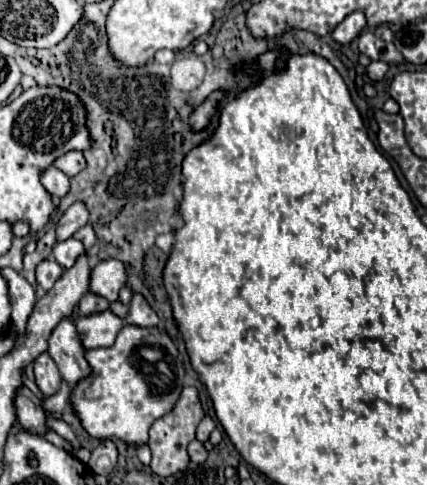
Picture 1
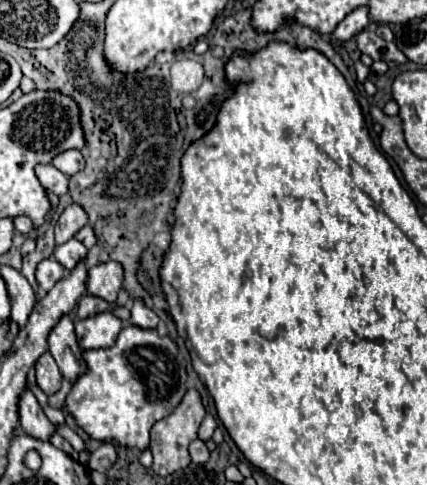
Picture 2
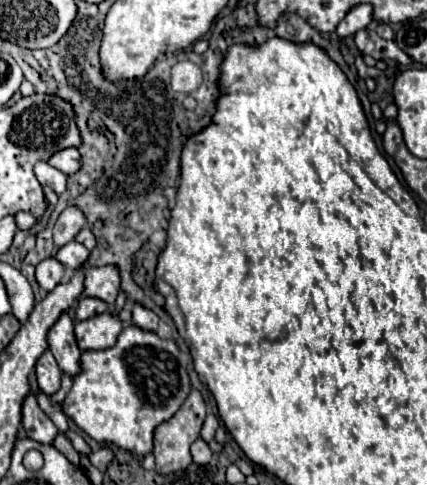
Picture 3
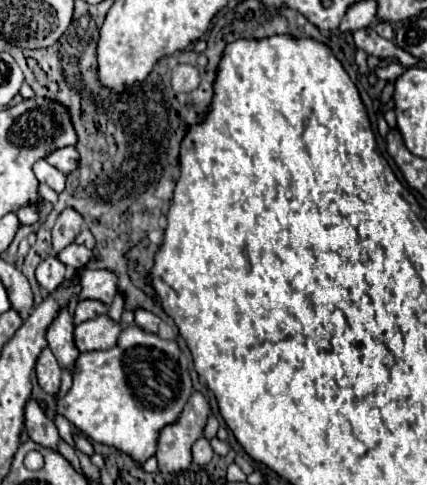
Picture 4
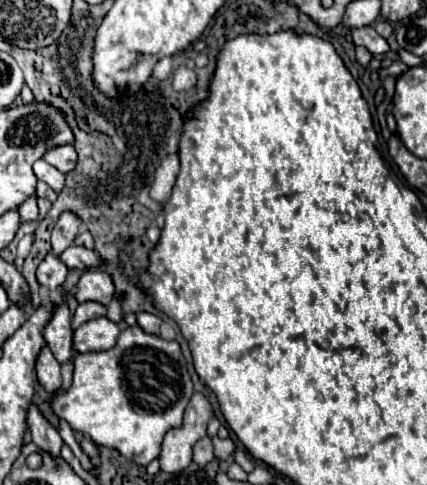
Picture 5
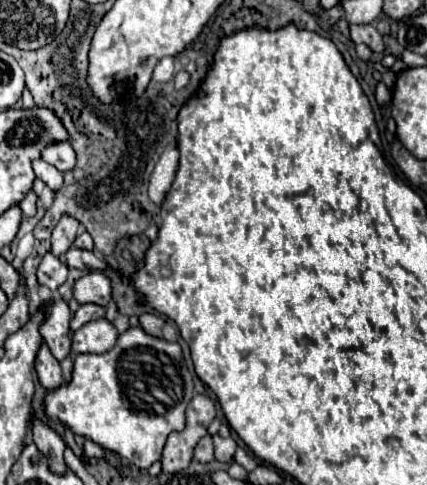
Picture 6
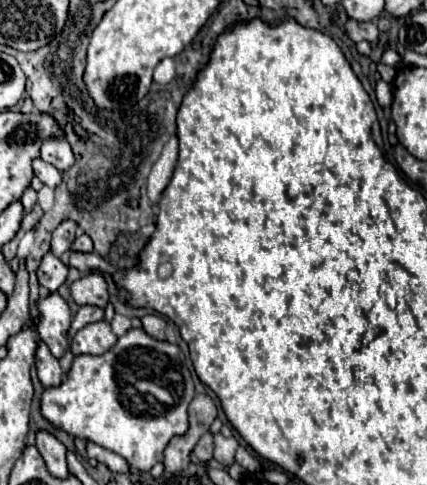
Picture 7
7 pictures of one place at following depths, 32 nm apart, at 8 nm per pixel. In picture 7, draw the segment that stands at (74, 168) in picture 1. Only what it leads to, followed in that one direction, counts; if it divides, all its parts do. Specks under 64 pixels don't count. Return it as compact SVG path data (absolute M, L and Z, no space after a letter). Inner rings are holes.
M48 138L42 144L42 160L56 166L60 172L66 172L74 164L74 152L66 140L60 138Z

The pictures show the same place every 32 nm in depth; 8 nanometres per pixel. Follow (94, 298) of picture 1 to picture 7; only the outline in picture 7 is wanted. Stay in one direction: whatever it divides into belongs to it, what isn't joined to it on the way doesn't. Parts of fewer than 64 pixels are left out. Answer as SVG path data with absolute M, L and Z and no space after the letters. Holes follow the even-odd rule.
M80 306L80 310L76 312L76 316L72 320L72 326L70 326L70 338L74 338L74 334L82 326L86 326L90 322L98 322L102 318L104 318L104 310L102 308L98 308L98 306Z

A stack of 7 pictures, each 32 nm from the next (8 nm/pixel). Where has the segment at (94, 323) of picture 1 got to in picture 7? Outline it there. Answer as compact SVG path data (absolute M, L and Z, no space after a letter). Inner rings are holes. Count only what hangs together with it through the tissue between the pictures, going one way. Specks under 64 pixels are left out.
M100 320L96 324L86 324L76 332L72 338L72 354L104 354L108 348L116 344L116 334L112 332L110 324L106 320Z

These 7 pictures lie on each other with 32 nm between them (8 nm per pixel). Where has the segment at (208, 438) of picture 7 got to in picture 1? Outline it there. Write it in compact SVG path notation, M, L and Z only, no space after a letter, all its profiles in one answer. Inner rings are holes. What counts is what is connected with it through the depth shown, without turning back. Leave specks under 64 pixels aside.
M192 440L190 444L188 444L188 456L190 456L190 460L192 462L196 462L196 464L202 464L204 460L206 460L206 450L204 450L204 446L202 446L202 442L198 442L198 440Z

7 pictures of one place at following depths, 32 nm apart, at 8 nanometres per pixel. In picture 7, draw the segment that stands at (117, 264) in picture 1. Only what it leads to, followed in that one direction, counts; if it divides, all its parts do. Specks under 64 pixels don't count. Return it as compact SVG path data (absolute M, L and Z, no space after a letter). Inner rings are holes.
M90 272L72 284L72 298L78 306L92 304L104 308L108 304L108 284L100 272Z

